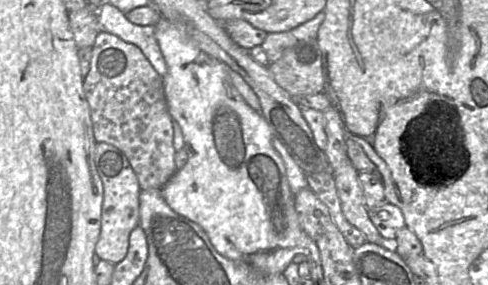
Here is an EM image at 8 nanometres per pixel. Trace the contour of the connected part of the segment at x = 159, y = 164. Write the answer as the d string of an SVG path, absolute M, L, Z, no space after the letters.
M101 30L92 46L90 70L84 77L83 89L90 107L95 141L113 145L124 153L136 174L141 190L161 189L176 172L173 119L168 111L163 79L140 48Z

